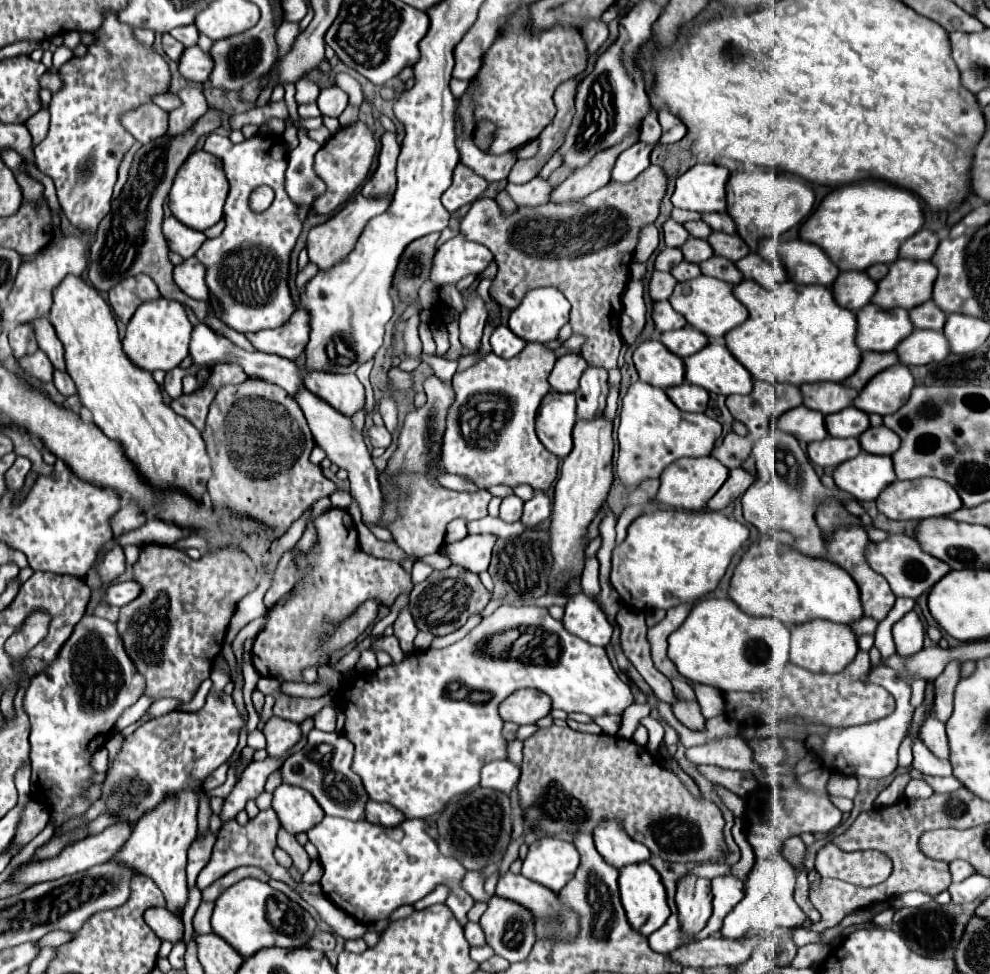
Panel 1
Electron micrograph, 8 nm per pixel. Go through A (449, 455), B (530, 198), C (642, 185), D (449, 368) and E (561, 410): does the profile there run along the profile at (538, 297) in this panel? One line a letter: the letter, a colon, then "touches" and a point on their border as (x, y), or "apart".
A: touches (535, 342)
B: apart
C: touches (558, 290)
D: apart
E: apart

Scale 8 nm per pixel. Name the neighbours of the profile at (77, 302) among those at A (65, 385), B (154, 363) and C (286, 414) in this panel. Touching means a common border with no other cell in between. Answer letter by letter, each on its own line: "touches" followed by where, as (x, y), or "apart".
A: touches (72, 380)
B: touches (132, 360)
C: touches (209, 461)

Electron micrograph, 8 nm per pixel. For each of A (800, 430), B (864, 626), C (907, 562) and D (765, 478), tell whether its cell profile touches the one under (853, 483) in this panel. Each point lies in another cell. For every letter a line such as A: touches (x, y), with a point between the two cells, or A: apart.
A: apart
B: apart
C: apart
D: touches (846, 492)

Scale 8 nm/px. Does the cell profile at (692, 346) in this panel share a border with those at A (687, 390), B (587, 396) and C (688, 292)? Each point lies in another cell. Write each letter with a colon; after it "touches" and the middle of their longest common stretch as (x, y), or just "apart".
A: apart
B: apart
C: touches (698, 330)

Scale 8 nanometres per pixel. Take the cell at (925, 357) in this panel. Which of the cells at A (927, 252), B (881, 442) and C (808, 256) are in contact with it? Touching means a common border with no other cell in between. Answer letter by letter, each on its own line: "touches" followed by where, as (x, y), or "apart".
A: apart
B: apart
C: apart

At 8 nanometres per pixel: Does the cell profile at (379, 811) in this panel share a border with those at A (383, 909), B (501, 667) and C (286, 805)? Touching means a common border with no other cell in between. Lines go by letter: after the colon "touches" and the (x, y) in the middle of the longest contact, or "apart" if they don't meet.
A: touches (382, 825)
B: touches (390, 804)
C: apart

